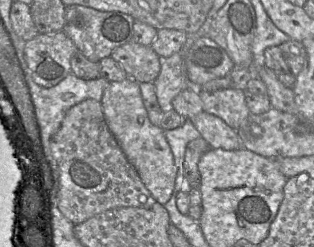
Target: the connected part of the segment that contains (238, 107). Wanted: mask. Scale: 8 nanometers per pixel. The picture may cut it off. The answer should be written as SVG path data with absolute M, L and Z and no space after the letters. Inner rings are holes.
M234 88L215 91L198 90L203 111L221 118L237 130L250 114L246 104L246 91Z

